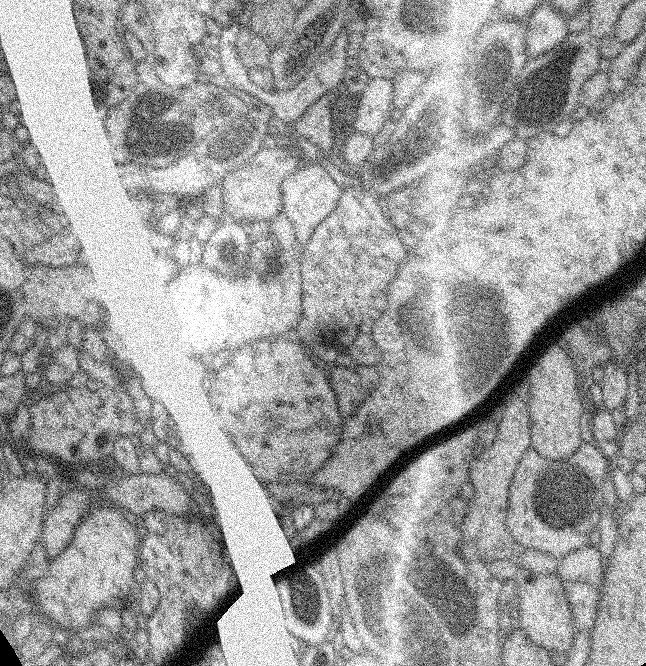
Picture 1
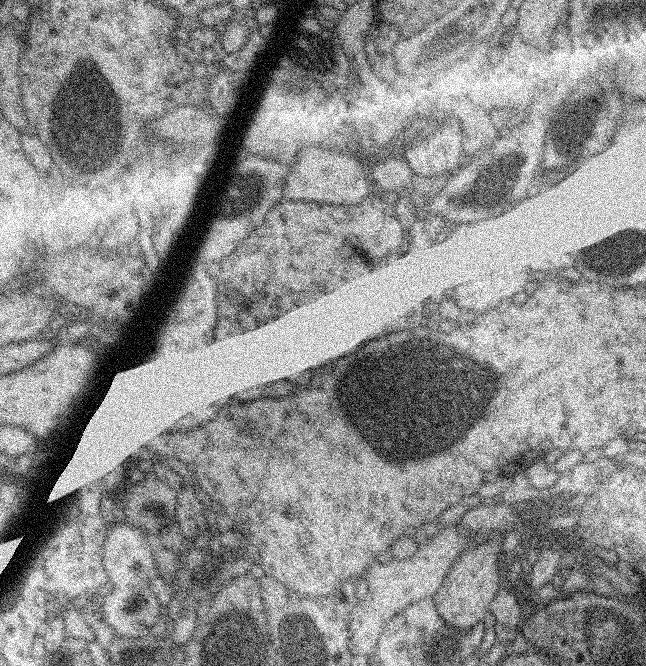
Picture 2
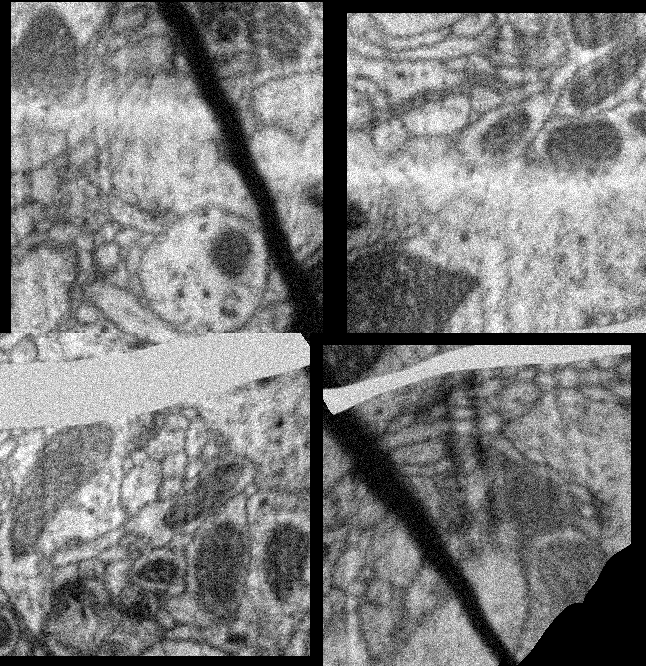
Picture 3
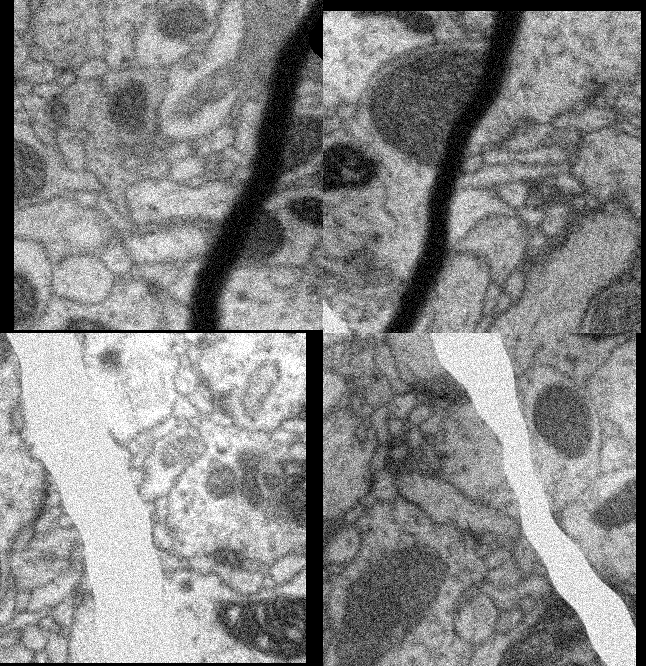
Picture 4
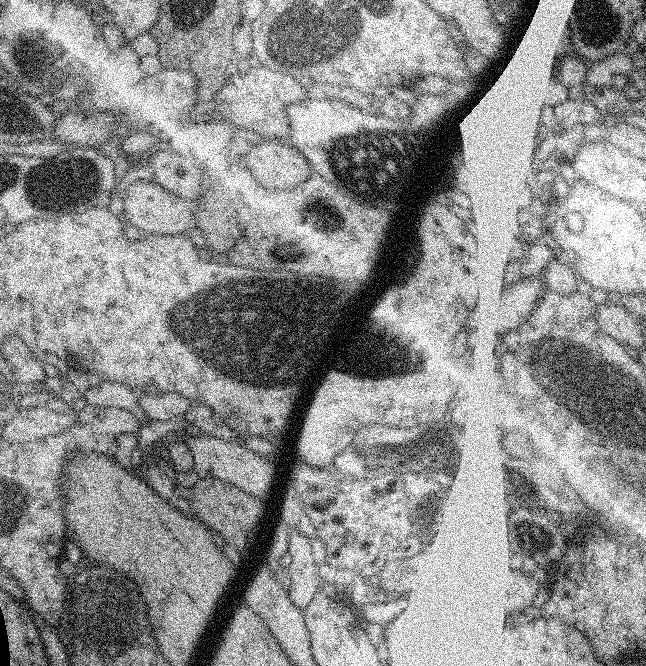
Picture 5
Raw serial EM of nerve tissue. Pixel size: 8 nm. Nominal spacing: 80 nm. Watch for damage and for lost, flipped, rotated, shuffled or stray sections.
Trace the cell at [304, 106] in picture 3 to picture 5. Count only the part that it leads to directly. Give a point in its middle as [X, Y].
[256, 100]

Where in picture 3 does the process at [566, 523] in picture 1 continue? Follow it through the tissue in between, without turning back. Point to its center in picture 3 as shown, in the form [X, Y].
[401, 542]

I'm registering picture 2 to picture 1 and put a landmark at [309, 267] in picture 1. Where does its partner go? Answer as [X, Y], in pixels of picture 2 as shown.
[273, 225]

